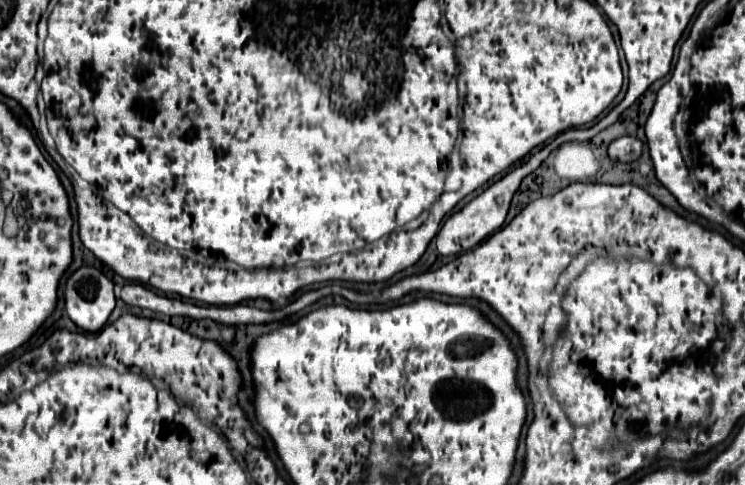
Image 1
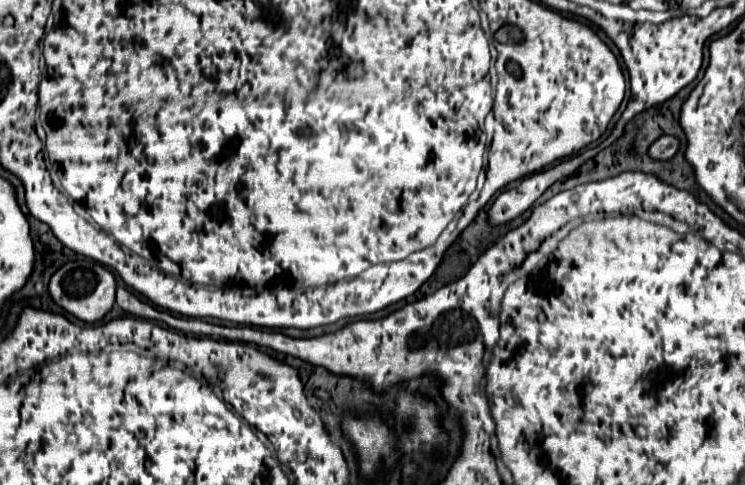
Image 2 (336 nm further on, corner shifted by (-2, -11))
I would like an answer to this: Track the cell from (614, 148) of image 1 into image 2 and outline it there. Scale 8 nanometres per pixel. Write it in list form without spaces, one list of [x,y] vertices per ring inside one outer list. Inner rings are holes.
[[[660,136],[648,150],[648,156],[652,160],[670,160],[676,150],[678,150],[680,142],[674,138],[674,136]]]

